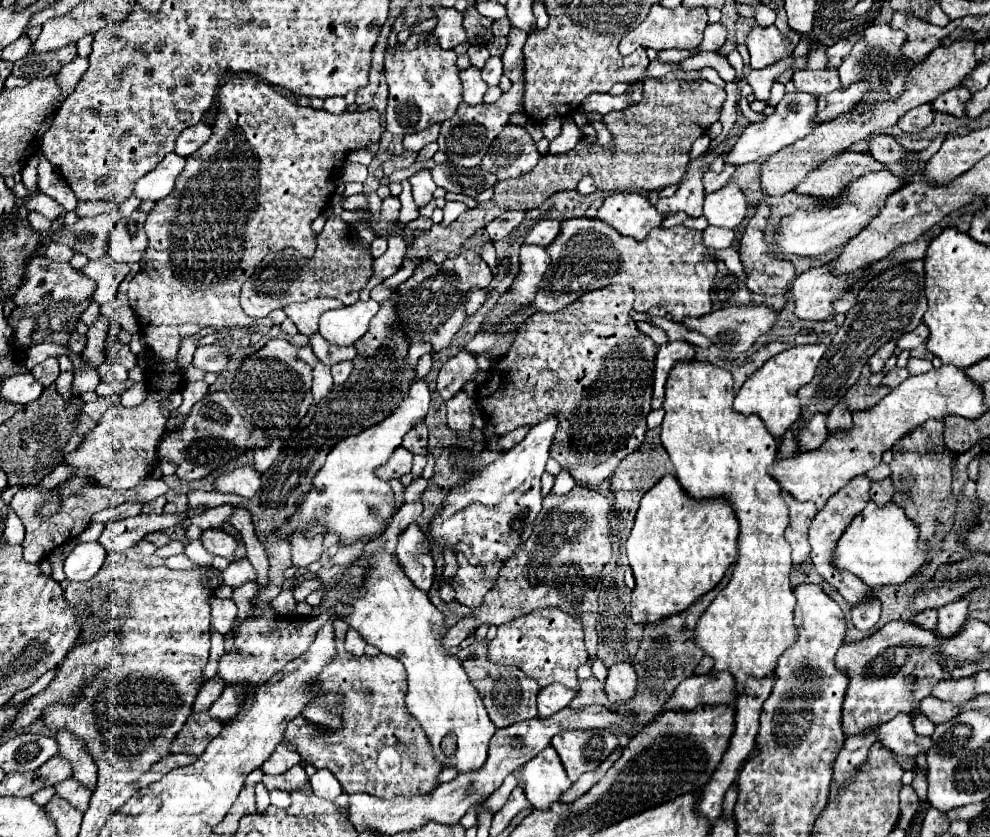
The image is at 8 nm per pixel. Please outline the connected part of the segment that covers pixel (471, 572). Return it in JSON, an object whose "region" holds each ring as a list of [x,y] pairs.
{"region":[[[456,556],[458,570],[452,578],[452,588],[456,592],[456,600],[464,606],[478,608],[486,596],[486,592],[492,588],[492,582],[496,582],[498,572],[504,568],[504,564],[478,564],[472,566],[464,556]]]}

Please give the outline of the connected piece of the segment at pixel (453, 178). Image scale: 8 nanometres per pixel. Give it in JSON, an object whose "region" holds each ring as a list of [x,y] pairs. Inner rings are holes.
{"region":[[[450,160],[434,166],[432,176],[434,176],[434,182],[438,186],[446,188],[448,192],[466,192],[472,198],[498,182],[494,174],[490,174],[486,170],[480,170],[480,166],[462,168],[462,166],[452,164]]]}

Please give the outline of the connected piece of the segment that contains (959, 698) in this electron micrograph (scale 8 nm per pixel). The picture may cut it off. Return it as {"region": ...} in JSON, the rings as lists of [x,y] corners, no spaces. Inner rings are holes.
{"region":[[[960,678],[960,680],[940,680],[932,688],[932,696],[940,700],[948,700],[954,704],[960,704],[968,698],[974,698],[974,680],[972,678]]]}

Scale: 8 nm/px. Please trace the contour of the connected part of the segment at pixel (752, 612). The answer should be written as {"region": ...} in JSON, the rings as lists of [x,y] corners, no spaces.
{"region":[[[680,360],[674,364],[666,380],[664,398],[664,422],[660,440],[676,466],[676,478],[682,488],[694,498],[716,498],[724,496],[732,502],[736,516],[740,520],[740,542],[738,542],[738,562],[734,566],[732,578],[712,600],[708,610],[700,616],[694,630],[694,644],[714,660],[710,674],[728,672],[734,678],[736,694],[740,696],[746,688],[748,678],[762,680],[774,674],[778,658],[796,642],[794,626],[794,606],[796,598],[790,588],[790,546],[784,540],[784,530],[788,526],[788,506],[780,496],[780,484],[768,474],[770,466],[776,462],[778,442],[766,430],[760,416],[744,416],[732,408],[734,402],[734,380],[732,374],[712,362]]]}

